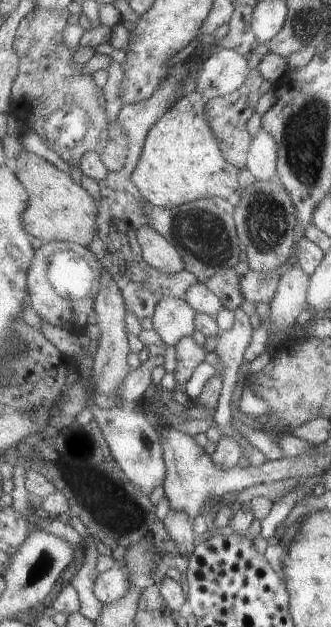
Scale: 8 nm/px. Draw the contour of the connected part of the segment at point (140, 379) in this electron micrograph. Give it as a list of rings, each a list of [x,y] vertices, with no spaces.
[[[164,355],[150,356],[150,359],[140,364],[140,366],[129,373],[119,387],[119,395],[122,400],[130,401],[130,403],[139,403],[142,395],[148,391],[148,387],[152,385],[153,368],[164,365]]]

